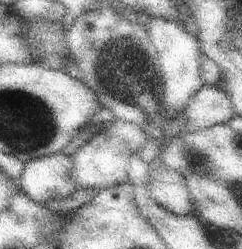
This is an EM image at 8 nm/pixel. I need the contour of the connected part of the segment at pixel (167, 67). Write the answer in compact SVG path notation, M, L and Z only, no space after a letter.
M152 17L150 18L147 31L149 32L152 44L155 46L155 49L157 50L159 56L159 63L161 64L161 77L163 80L163 85L165 86L163 101L161 102L164 116L167 117L170 121L178 122L175 118L178 118L180 114L183 114L183 110L187 107L187 104L190 102L190 99L196 94L196 92L198 92L198 90L200 90L200 88L202 88L203 85L203 80L201 77L201 56L203 53L201 42L190 32L186 31L186 28L184 27L184 23L182 21L168 20L162 17Z

